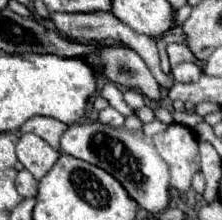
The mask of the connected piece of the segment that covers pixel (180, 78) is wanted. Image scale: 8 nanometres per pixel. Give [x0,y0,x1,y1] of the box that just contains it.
[173,62,201,82]

